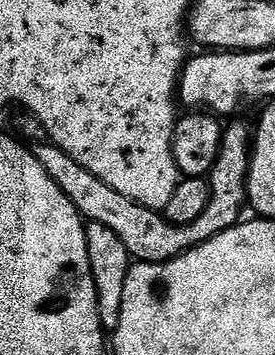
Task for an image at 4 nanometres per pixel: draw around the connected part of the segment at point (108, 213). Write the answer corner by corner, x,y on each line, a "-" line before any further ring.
234,122
227,125
222,131
222,150
218,153
216,164
211,168
208,181
210,184
210,199
208,208
204,208
203,214
192,224
172,224
166,219
165,213
157,210
149,210
132,200
128,196
120,196
116,188
108,188
104,180
96,180
92,172
84,168
84,164
76,164
72,156
68,156
47,140
39,142
33,147
36,160
56,180
60,192
72,200
72,204
78,209
86,222
96,224
108,224
120,240
124,240
124,248
128,248
131,259
142,264
155,264
167,262
173,258
179,258
181,254
187,254
200,244
212,240
220,232
238,225
243,217
242,209
247,209
246,177
250,171
250,155
252,153
252,130
242,122

